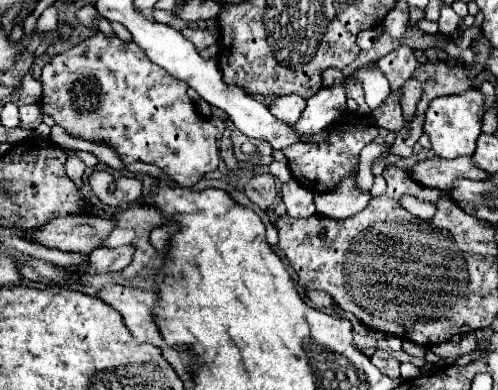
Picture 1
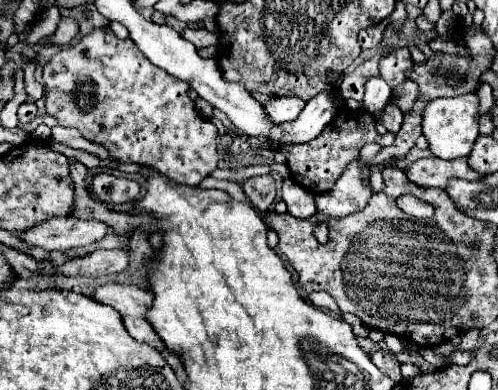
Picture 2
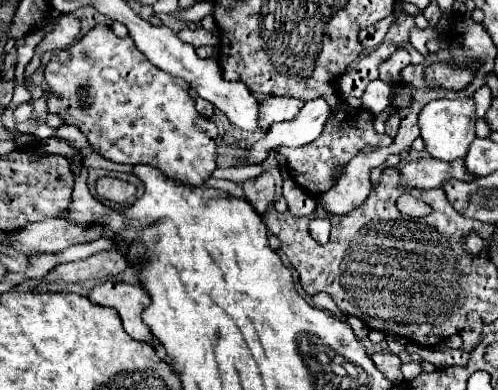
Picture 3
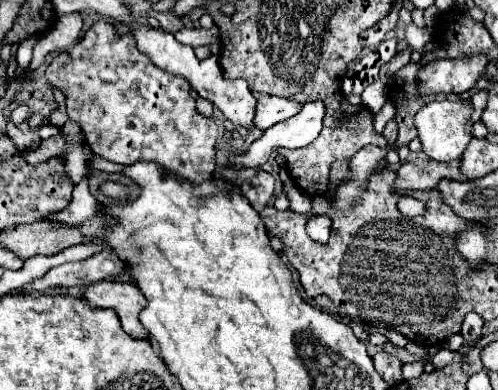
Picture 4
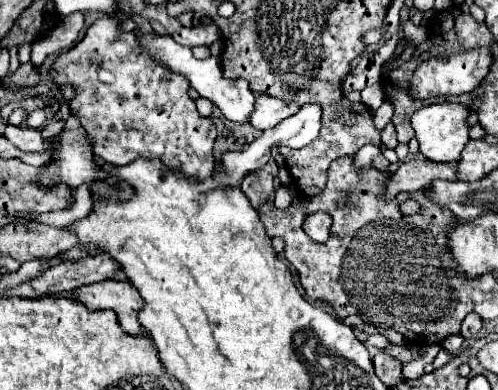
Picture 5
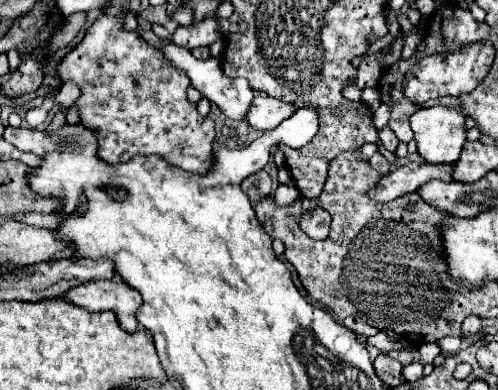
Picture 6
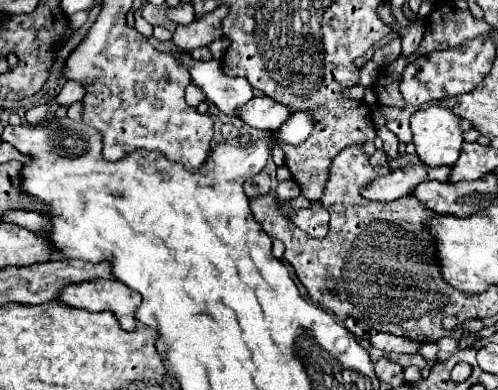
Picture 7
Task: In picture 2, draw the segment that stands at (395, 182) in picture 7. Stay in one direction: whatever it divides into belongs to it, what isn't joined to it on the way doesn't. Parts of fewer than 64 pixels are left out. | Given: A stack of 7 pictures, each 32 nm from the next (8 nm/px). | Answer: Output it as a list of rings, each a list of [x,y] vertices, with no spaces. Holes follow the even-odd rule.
[[[422,158],[412,162],[404,168],[404,174],[408,182],[420,186],[420,188],[446,188],[448,180],[452,178],[464,178],[464,180],[478,180],[482,178],[478,172],[468,168],[466,158],[456,160],[440,160],[440,158]]]

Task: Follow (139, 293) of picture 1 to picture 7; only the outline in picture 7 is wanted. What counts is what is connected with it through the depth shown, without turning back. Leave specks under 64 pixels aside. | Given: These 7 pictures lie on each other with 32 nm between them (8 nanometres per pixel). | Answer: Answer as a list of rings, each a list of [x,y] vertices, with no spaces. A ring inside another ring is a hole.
[[[114,278],[64,286],[56,300],[72,308],[84,308],[88,312],[110,310],[124,330],[136,328],[134,308],[140,306],[140,294]]]

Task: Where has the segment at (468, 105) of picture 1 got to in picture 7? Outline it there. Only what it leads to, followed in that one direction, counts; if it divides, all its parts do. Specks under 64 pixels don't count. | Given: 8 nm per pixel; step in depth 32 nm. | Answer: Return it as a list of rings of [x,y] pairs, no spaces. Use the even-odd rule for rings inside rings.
[[[430,106],[414,112],[410,130],[416,156],[432,168],[454,166],[464,142],[458,124],[460,118],[444,106]]]

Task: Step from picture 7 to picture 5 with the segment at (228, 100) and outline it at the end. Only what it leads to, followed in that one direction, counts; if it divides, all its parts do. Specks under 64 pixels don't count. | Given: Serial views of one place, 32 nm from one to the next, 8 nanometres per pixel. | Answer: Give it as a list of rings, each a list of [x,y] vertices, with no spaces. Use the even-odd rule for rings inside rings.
[[[148,34],[148,36],[140,36],[140,44],[152,52],[152,56],[168,66],[170,70],[186,76],[190,80],[190,86],[202,96],[202,98],[208,98],[212,104],[216,104],[222,114],[228,118],[228,120],[234,120],[234,122],[248,122],[248,116],[252,114],[252,104],[254,104],[254,94],[250,92],[248,88],[248,80],[244,78],[236,78],[236,80],[230,80],[230,78],[224,78],[222,76],[222,68],[220,68],[220,60],[210,56],[206,60],[198,60],[194,58],[192,50],[190,48],[184,48],[182,44],[176,44],[170,36],[158,36],[158,34]]]

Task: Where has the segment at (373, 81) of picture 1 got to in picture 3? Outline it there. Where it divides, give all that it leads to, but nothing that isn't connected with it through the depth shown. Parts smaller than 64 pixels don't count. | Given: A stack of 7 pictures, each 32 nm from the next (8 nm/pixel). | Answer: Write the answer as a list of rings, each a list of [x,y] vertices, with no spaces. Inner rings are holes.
[[[374,80],[364,90],[364,108],[372,114],[382,112],[390,104],[390,86],[382,84],[380,80]]]

